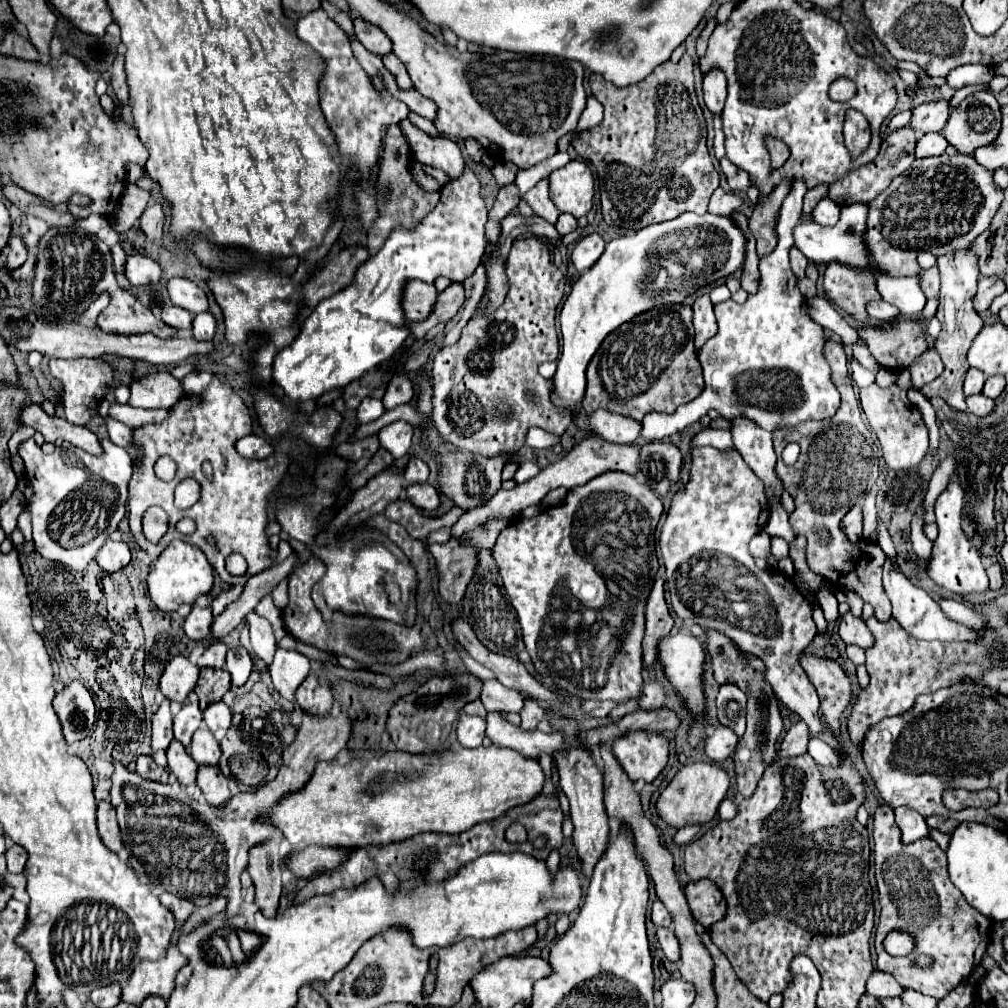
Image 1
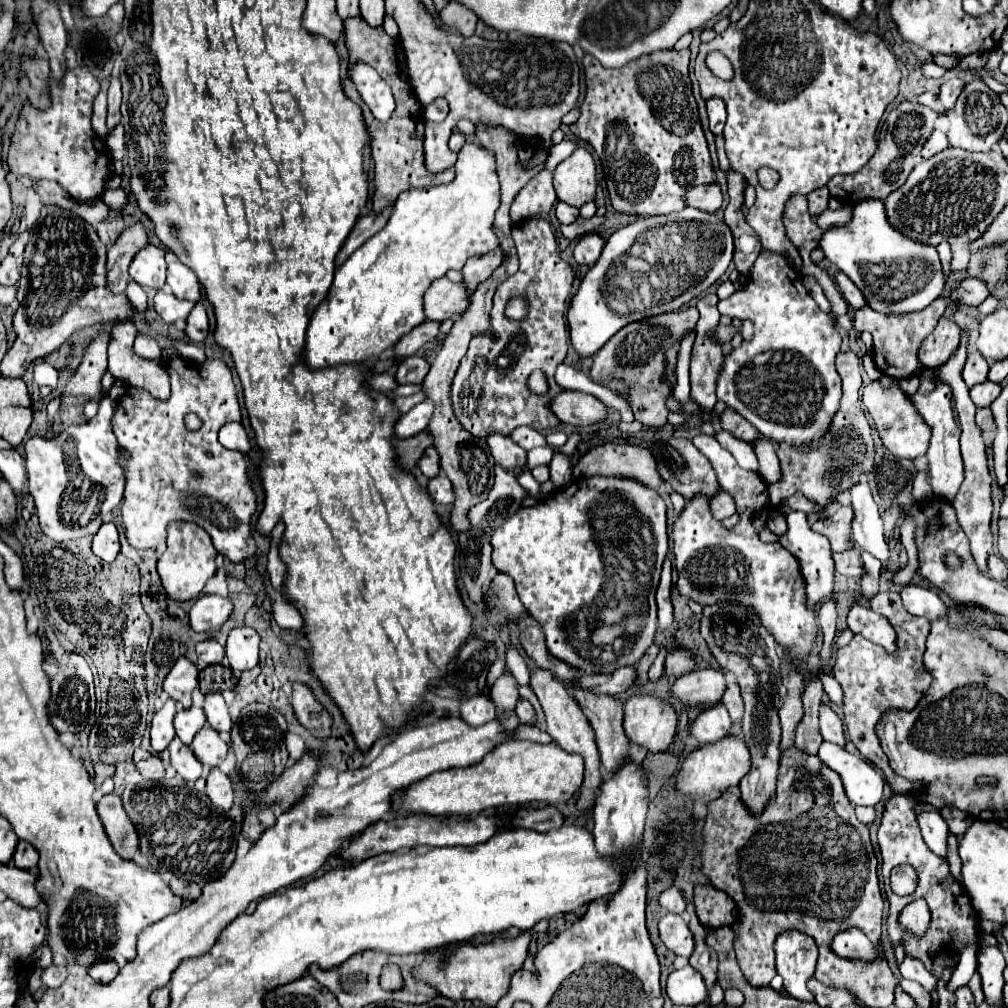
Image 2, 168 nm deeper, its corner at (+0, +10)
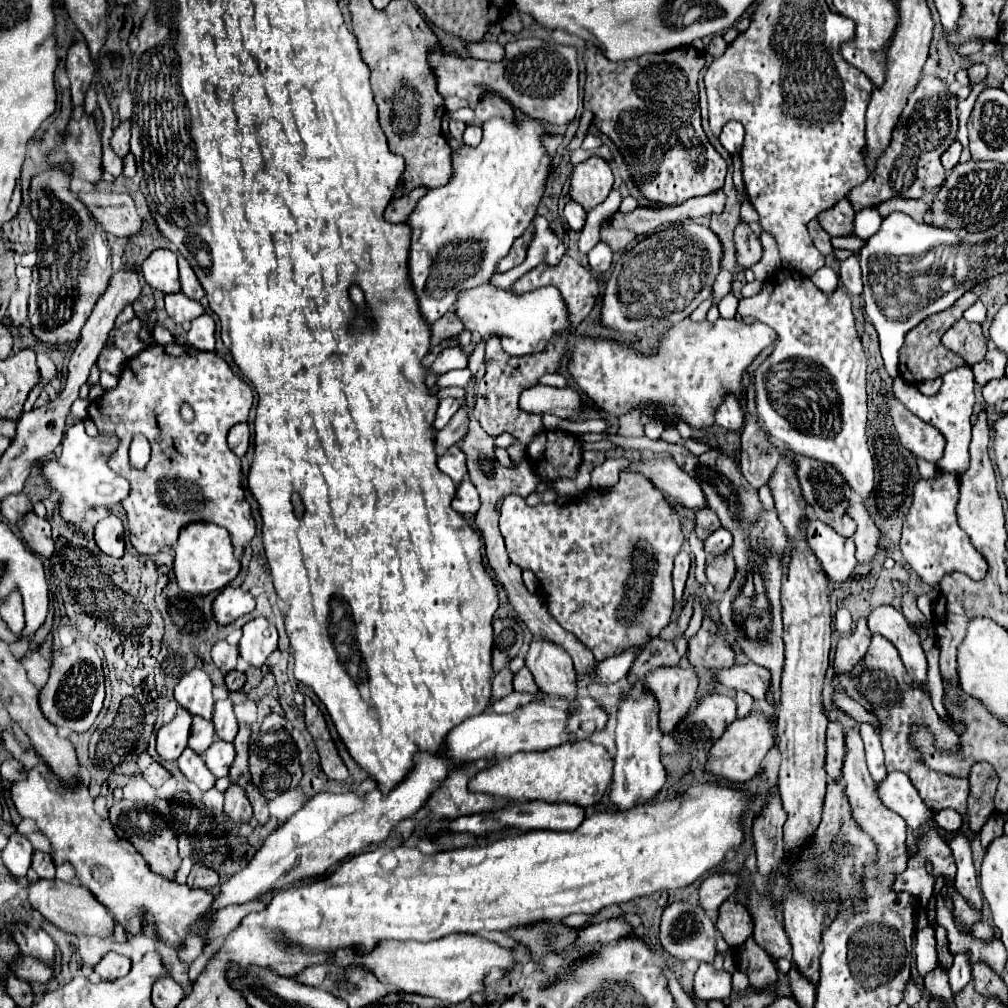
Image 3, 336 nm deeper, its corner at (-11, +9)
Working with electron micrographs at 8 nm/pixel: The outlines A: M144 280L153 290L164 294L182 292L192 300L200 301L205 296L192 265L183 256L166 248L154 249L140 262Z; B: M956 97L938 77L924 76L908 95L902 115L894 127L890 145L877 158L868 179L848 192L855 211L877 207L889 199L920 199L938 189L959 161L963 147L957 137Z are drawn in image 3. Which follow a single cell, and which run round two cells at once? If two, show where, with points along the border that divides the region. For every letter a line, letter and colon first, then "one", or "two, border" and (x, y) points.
A: two, border (177, 255), (178, 280), (181, 290)
B: two, border (956, 138), (940, 157), (941, 166), (947, 172)

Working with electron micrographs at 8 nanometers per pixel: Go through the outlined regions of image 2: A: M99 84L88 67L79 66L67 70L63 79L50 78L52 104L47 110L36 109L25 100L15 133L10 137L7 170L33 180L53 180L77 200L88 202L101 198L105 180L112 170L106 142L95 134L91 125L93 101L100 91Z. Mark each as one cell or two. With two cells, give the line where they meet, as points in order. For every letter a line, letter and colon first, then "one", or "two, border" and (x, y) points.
A: one

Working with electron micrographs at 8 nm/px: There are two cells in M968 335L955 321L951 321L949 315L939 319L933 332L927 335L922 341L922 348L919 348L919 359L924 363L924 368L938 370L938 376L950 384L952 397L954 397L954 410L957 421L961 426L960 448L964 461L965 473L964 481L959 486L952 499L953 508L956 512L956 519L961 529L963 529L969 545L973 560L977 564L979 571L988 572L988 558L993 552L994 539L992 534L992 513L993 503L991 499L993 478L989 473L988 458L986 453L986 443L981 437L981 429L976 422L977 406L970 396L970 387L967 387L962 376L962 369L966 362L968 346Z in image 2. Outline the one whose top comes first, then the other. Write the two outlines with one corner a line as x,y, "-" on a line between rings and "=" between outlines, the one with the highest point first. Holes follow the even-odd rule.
949,315
941,317
933,332
923,339
922,348
919,348
918,356
924,368
936,370
947,363
960,347
964,332
955,321
951,321
=
966,332
962,334
960,347
957,348
954,355
939,367
938,376
942,380
950,384
952,389
952,397
954,397
954,410
957,415
957,421
961,426
962,435
960,435
960,448
962,458
964,461
965,473
964,481
959,486
959,491
956,492
955,497
952,499
953,508
956,512
956,519
961,529
963,529
969,545
973,560
977,564
979,571
988,572
988,558
993,552
994,539
992,534
992,513
993,503
991,499
992,481
993,478
989,473
988,458
986,453
986,443
981,437
981,429
979,429
976,422
977,406
973,403
970,396
970,387
967,387
962,376
962,369
966,362
968,346
968,335

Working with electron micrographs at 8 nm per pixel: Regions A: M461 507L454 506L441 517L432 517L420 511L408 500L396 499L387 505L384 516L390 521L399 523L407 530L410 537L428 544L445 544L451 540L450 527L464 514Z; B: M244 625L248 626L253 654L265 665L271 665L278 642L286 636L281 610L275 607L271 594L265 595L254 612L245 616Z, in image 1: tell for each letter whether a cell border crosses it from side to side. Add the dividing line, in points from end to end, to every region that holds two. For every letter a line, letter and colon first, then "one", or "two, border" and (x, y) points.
A: two, border (449, 528), (442, 526), (436, 531), (432, 531), (422, 542)
B: two, border (253, 612), (263, 616), (270, 623), (273, 635), (278, 641)

